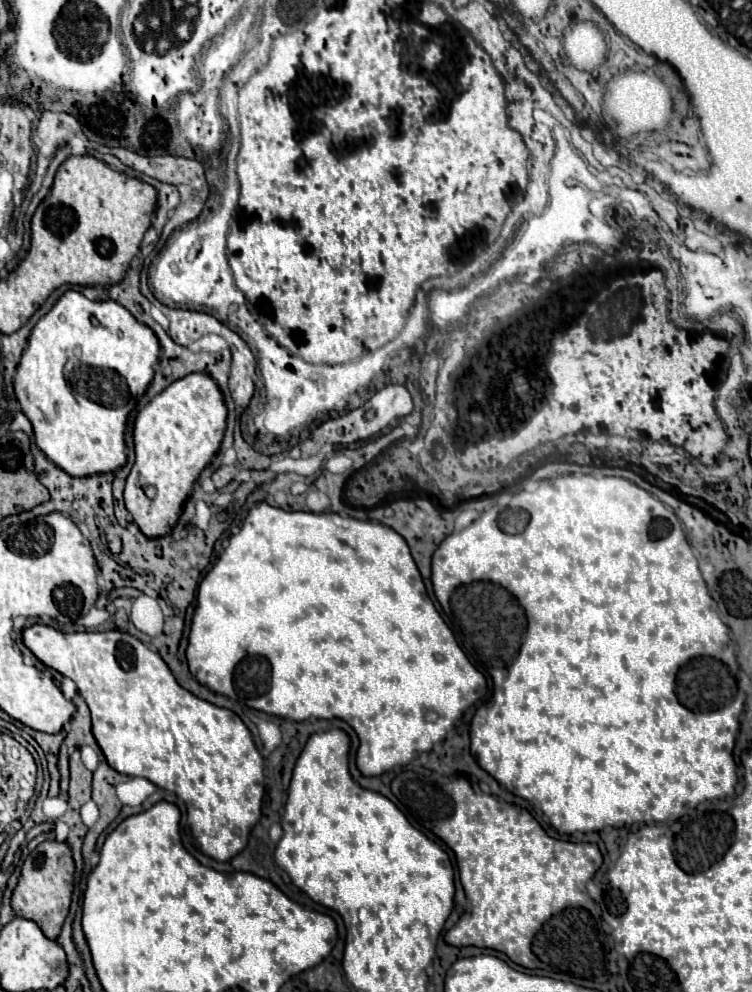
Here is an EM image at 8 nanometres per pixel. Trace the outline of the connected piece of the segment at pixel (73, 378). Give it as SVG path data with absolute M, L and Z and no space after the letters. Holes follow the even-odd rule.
M68 290L60 296L52 310L32 328L28 346L22 352L14 374L16 398L26 418L32 422L36 444L46 458L70 476L114 472L124 466L126 418L138 398L146 392L154 376L154 362L158 360L158 354L160 342L156 334L148 326L140 324L124 306L112 300L92 302L76 290ZM92 316L98 320L98 326L92 324Z

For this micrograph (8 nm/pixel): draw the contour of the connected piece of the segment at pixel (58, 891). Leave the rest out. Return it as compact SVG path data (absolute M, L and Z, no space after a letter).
M46 840L38 844L38 848L26 858L18 884L12 892L12 910L16 916L32 920L40 926L46 938L56 940L64 918L70 910L72 900L72 878L74 878L74 860L68 844L60 844L54 840Z

